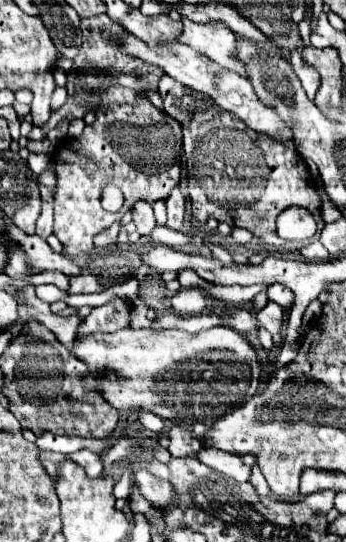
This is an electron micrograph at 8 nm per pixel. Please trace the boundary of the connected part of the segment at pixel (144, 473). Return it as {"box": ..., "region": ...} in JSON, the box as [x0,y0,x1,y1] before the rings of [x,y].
{"box":[134,468,174,508],"region":[[[146,468],[140,470],[140,474],[134,474],[134,480],[140,486],[140,492],[146,500],[154,502],[160,508],[170,506],[174,502],[174,486],[170,486],[168,480],[160,480],[154,474],[150,474]]]}

